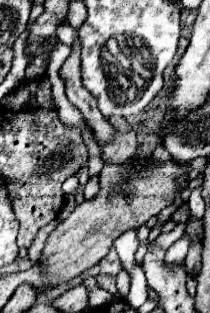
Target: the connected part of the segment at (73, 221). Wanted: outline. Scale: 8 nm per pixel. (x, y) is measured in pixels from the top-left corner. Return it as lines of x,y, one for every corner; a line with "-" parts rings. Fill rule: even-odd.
174,160
170,162
154,162
148,170
138,172
136,176
132,176
130,180
130,196
114,196
112,200
108,198
110,194
110,186
122,180
120,174
122,168
118,168
118,164
106,164
102,168
100,174
100,194
94,200
86,200
84,204
76,206
70,216
60,222
54,232
48,236
44,252
38,260
44,276
46,276
46,284
50,288
60,286
62,282
68,282
72,278
76,278
78,274
82,274
84,270
92,268
94,264
98,264
114,246
114,240
126,232
126,230
138,230
140,226
144,226
152,216
158,216
166,206
170,206
176,198
178,192
182,192
188,186
188,174
190,174
190,166
182,166

